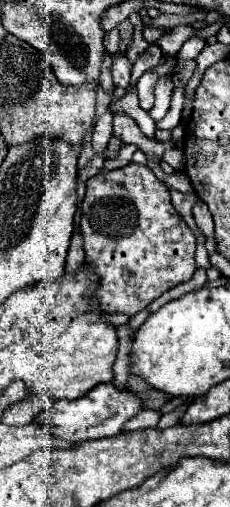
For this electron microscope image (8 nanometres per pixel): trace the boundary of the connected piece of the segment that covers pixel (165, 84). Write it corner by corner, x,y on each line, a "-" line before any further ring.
164,76
158,80
156,84
156,104
150,110
150,116
158,122
166,116
168,108
170,108
170,98
172,98
172,78

